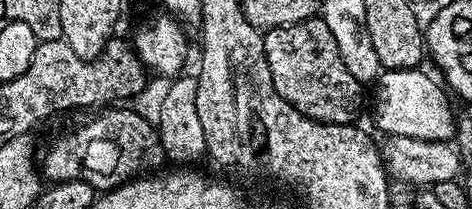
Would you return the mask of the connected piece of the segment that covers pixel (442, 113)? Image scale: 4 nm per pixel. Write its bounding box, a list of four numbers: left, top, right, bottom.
[372,68,454,142]

